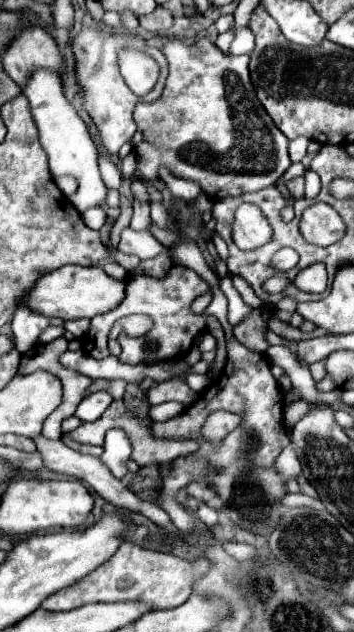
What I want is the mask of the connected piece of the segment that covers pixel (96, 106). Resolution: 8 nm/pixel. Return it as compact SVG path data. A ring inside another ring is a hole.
M97 27L83 29L73 39L73 53L75 53L75 59L77 59L77 81L83 87L85 109L87 109L87 113L91 115L93 123L99 129L103 147L107 149L109 155L115 155L121 149L121 145L133 137L133 133L137 129L137 125L133 121L135 105L137 103L151 103L151 101L159 99L159 95L163 91L163 83L167 79L167 59L159 49L149 47L141 37L135 37L135 35L111 35L111 33L105 33L101 29L97 29ZM121 49L139 49L139 51L147 53L149 57L153 57L159 63L159 67L161 67L159 81L153 87L153 91L149 91L147 95L143 95L143 97L131 95L129 87L125 85L125 81L123 81L123 77L119 73L119 65L117 65L117 53Z

